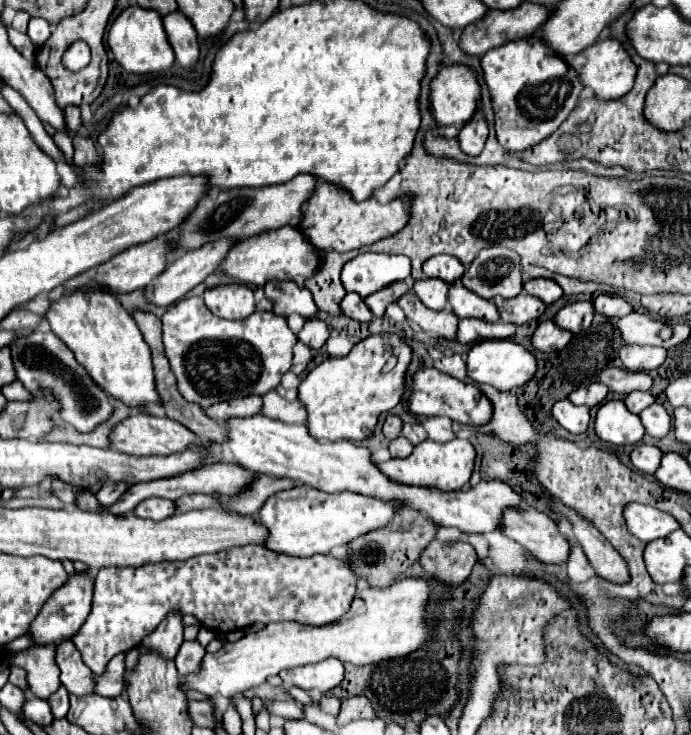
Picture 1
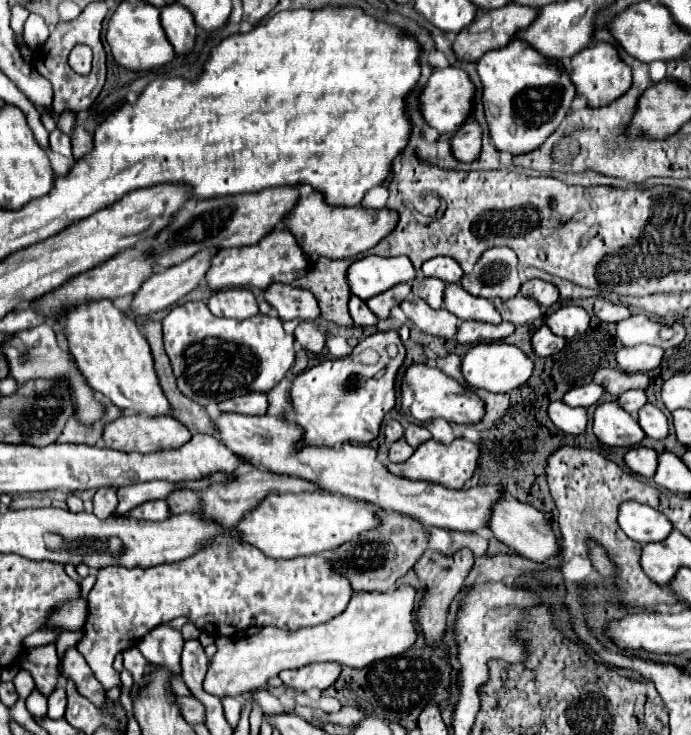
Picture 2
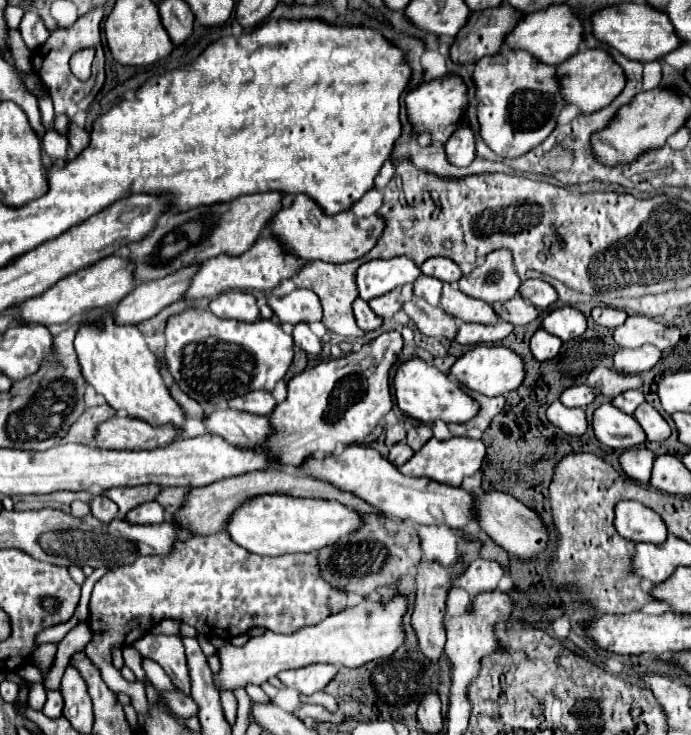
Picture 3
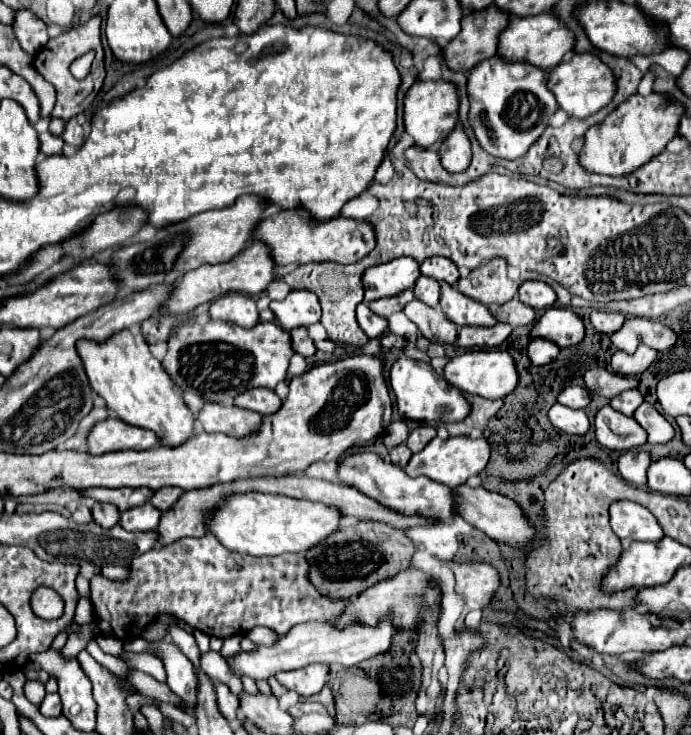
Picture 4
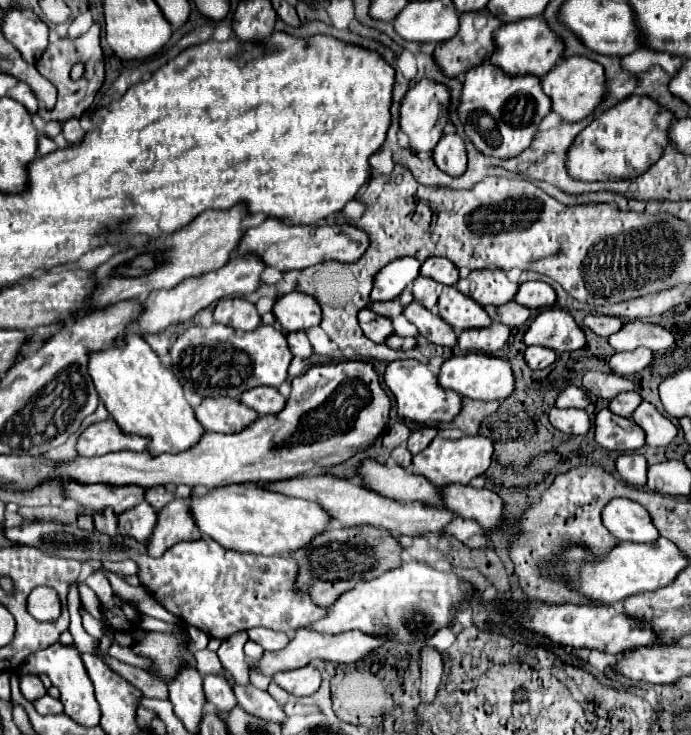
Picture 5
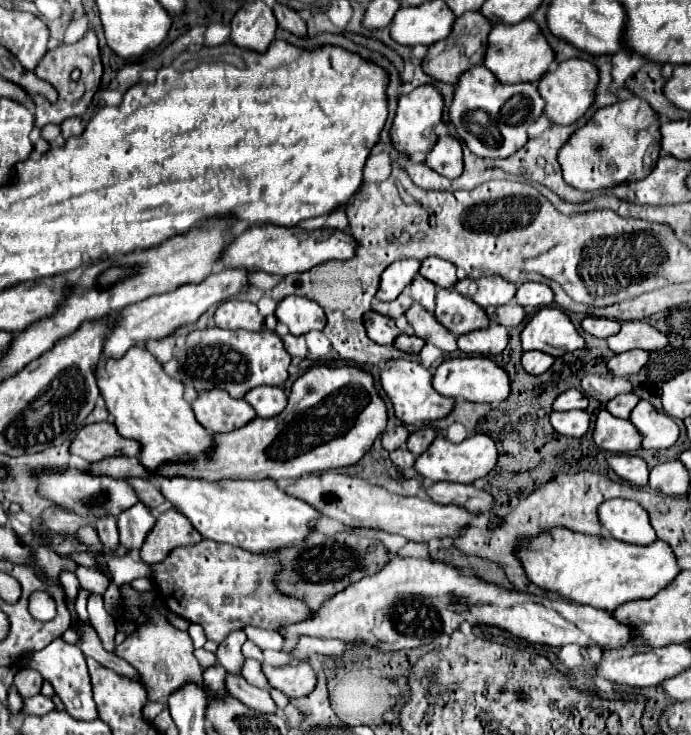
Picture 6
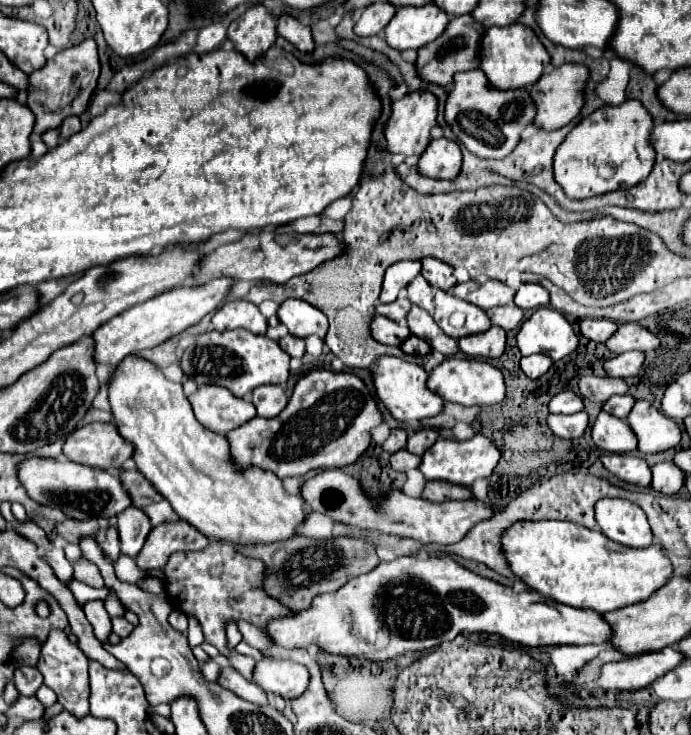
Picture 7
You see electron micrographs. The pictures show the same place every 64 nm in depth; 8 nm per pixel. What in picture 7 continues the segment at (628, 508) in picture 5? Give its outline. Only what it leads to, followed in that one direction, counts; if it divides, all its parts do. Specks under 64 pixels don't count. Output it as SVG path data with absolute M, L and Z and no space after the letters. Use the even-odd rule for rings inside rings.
M604 498L596 504L596 522L600 530L614 542L632 548L646 548L652 544L652 530L644 510L622 498Z

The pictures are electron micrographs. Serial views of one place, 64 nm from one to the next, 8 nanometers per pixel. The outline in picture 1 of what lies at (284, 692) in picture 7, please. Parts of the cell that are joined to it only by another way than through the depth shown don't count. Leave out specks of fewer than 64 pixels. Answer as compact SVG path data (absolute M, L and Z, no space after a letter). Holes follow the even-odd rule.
M326 658L314 666L296 666L292 670L280 672L286 684L294 684L302 690L318 688L320 692L334 690L344 680L344 664L338 658Z

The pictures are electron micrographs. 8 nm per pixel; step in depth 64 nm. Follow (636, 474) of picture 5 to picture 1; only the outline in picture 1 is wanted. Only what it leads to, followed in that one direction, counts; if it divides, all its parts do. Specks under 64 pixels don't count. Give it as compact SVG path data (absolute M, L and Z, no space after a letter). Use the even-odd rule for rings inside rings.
M638 444L638 446L634 446L634 450L630 454L630 460L632 460L636 470L640 470L640 472L644 472L648 476L654 476L654 472L660 466L662 456L664 454L662 454L660 448L648 446L648 444Z

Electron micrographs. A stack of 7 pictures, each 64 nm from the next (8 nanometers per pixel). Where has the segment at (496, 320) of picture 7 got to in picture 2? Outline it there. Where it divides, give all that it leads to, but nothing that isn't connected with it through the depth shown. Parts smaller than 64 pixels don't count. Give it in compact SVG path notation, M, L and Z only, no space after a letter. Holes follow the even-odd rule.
M516 294L514 298L510 300L494 300L494 306L498 308L502 320L506 322L512 322L514 326L520 326L520 324L528 324L532 320L538 320L542 316L542 306L524 296L524 294Z

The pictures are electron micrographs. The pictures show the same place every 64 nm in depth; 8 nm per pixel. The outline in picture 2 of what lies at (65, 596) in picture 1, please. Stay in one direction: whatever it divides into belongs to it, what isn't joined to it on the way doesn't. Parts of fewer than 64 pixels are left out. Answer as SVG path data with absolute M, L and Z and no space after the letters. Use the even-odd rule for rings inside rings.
M78 596L72 602L60 602L60 606L54 606L44 622L44 628L50 628L54 632L78 632L88 618L88 600Z

